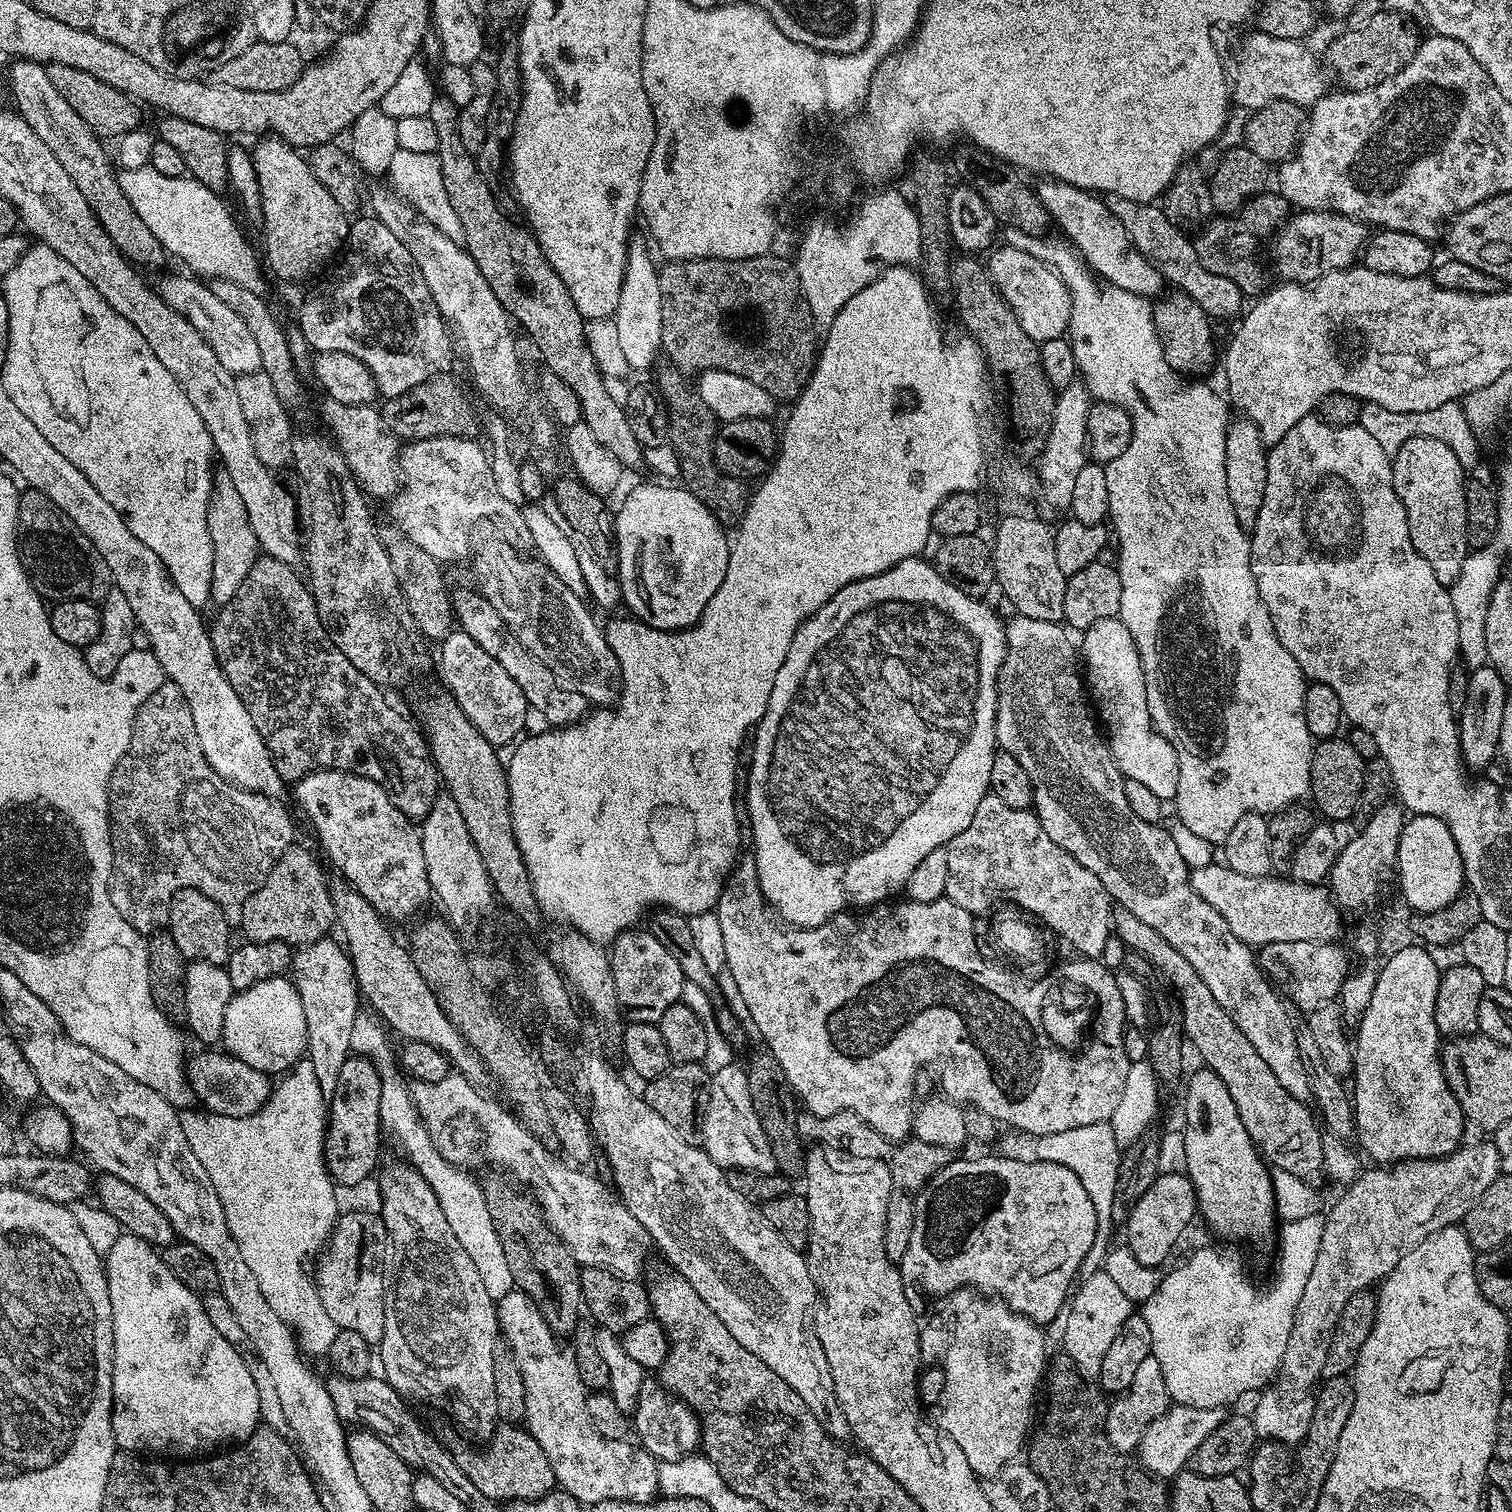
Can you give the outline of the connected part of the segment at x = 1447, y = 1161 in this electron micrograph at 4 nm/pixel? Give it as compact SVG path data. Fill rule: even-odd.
M1483 1142L1480 1145L1461 1146L1443 1158L1435 1160L1405 1160L1391 1166L1372 1166L1372 1169L1361 1171L1351 1184L1336 1200L1336 1205L1324 1216L1322 1242L1318 1246L1318 1258L1314 1258L1314 1270L1310 1270L1310 1278L1306 1278L1306 1290L1302 1290L1302 1298L1298 1298L1298 1306L1294 1310L1294 1322L1290 1326L1290 1338L1286 1338L1286 1350L1282 1350L1282 1362L1278 1373L1279 1391L1304 1394L1308 1387L1319 1378L1328 1366L1328 1347L1332 1345L1332 1331L1346 1310L1346 1302L1354 1298L1354 1294L1371 1289L1377 1282L1389 1276L1432 1232L1440 1232L1443 1228L1459 1225L1464 1216L1472 1209L1474 1202L1490 1190L1490 1182L1499 1176L1500 1159L1495 1143Z

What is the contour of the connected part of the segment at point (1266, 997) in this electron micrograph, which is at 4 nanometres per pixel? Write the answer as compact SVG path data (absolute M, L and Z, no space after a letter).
M1019 614L1013 615L1013 617L1013 620L1009 619L1004 626L1006 641L1004 664L1000 667L999 676L996 677L996 743L1003 751L1014 754L1018 758L1018 762L1022 762L1022 770L1026 770L1026 774L1030 774L1032 803L1036 817L1042 822L1042 830L1046 830L1046 834L1050 834L1050 838L1054 838L1054 842L1058 842L1058 846L1062 846L1075 860L1082 862L1082 866L1086 866L1093 872L1098 878L1098 882L1102 882L1102 886L1106 886L1108 895L1123 911L1134 914L1134 918L1138 918L1142 922L1146 922L1146 926L1158 930L1158 934L1162 934L1162 938L1166 938L1166 942L1170 942L1170 946L1174 946L1174 950L1178 950L1178 954L1182 954L1182 958L1186 958L1186 962L1190 962L1190 966L1194 966L1194 970L1198 970L1202 982L1206 982L1206 986L1210 986L1210 994L1214 994L1214 998L1223 1006L1226 1014L1230 1014L1230 1018L1234 1018L1238 1030L1242 1030L1242 1034L1246 1034L1246 1038L1250 1038L1250 1046L1254 1046L1254 1050L1258 1050L1258 1054L1262 1054L1266 1066L1270 1066L1270 1070L1274 1070L1274 1078L1278 1078L1278 1082L1282 1082L1282 1086L1286 1086L1286 1090L1294 1098L1307 1101L1310 1096L1308 1068L1306 1063L1304 1064L1303 1058L1300 1057L1300 1048L1296 1045L1296 1032L1292 1029L1292 1020L1288 1017L1283 1002L1276 997L1275 990L1268 985L1267 978L1260 973L1260 968L1256 965L1255 958L1252 957L1253 949L1232 933L1223 913L1216 910L1214 906L1210 906L1209 902L1204 901L1192 889L1189 880L1190 869L1182 858L1182 854L1178 854L1178 846L1174 842L1171 831L1167 827L1160 828L1159 823L1151 824L1138 818L1138 814L1134 814L1134 810L1130 810L1130 802L1126 802L1126 794L1124 793L1125 777L1120 775L1120 767L1112 758L1112 751L1108 749L1108 741L1102 735L1101 729L1090 711L1090 704L1086 699L1085 681L1082 679L1081 673L1080 676L1076 673L1075 660L1078 660L1078 652L1077 649L1076 652L1072 649L1072 640L1067 636L1069 633L1054 620L1039 620Z

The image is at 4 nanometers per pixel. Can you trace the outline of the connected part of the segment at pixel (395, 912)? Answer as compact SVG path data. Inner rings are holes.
M321 770L310 772L299 777L296 784L296 800L302 811L308 815L310 823L316 827L328 856L334 863L340 864L347 883L362 894L362 898L374 906L378 915L385 921L403 922L405 912L412 912L420 901L432 896L429 882L425 880L424 866L426 854L422 854L420 833L410 823L408 817L390 802L386 790L378 786L378 782L370 782L370 778L355 776L353 772L333 772Z

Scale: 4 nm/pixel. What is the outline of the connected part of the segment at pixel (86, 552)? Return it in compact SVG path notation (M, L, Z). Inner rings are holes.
M25 491L20 497L20 507L24 513L16 525L20 561L36 588L36 593L45 601L85 600L99 605L110 594L114 581L110 574L110 566L106 566L106 558L94 550L94 542L70 522L63 512L51 506L43 506L37 512L36 503L41 503L40 493Z

